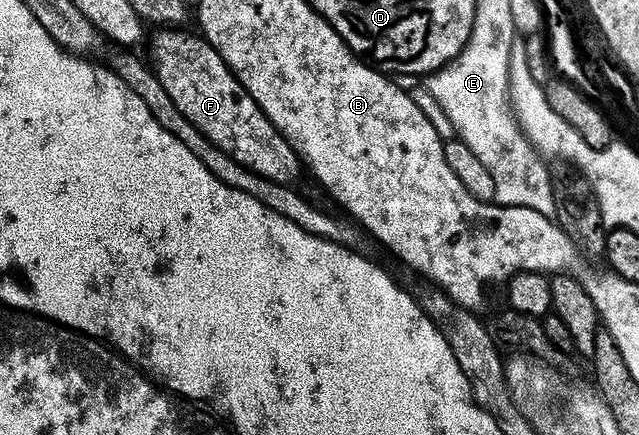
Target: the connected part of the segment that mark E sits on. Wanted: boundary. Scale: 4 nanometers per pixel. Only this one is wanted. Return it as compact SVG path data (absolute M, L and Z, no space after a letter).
M470 37L464 52L453 63L427 76L428 95L440 106L440 111L452 122L457 131L459 142L470 145L474 154L481 159L482 165L490 169L496 186L496 202L501 207L521 207L534 209L538 213L552 217L556 213L554 189L552 188L553 172L548 171L549 164L545 156L532 146L524 128L516 119L516 110L512 107L512 82L510 81L510 57L514 41L518 37Z

